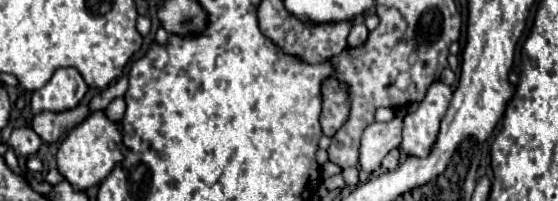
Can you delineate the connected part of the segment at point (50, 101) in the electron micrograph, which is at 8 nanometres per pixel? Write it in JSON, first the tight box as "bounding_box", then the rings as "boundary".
{"bounding_box":[30,67,86,115],"boundary":[[[72,67],[58,69],[52,79],[38,91],[32,93],[30,113],[38,115],[42,111],[66,111],[76,107],[86,95],[86,83],[82,75]]]}

